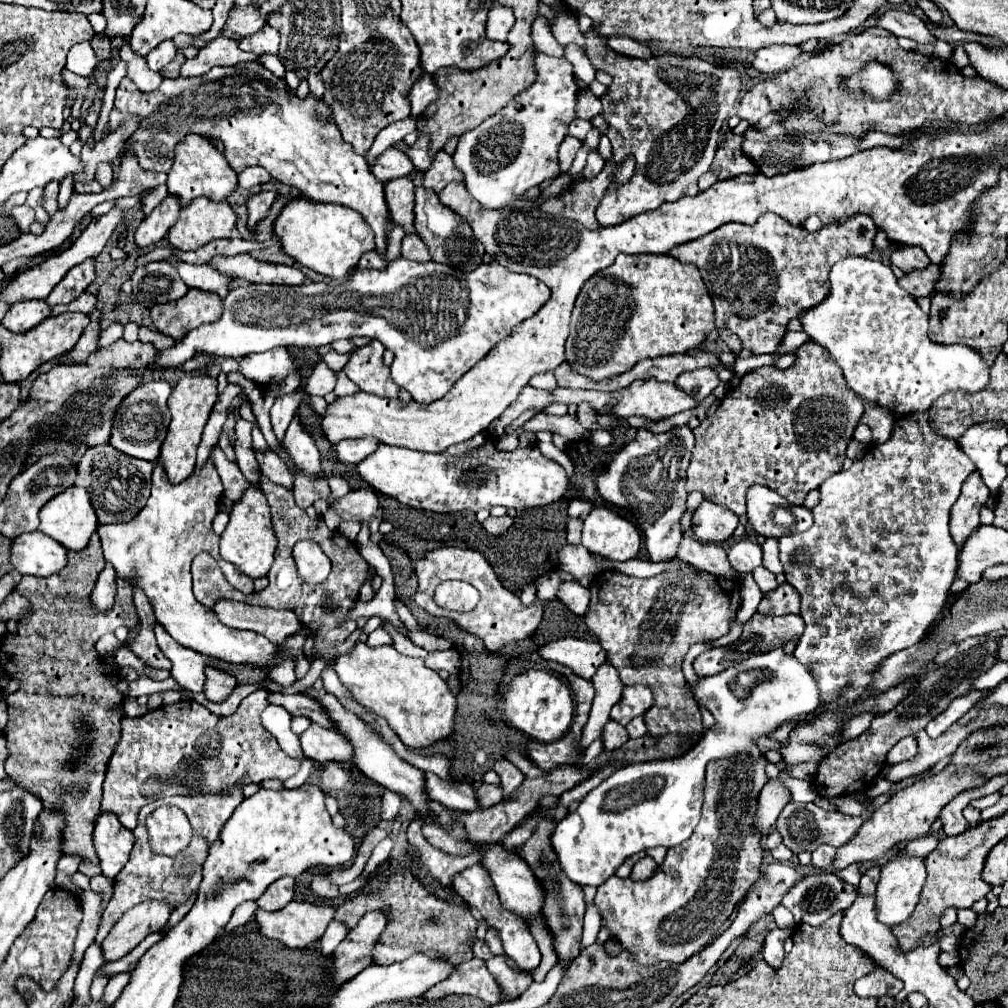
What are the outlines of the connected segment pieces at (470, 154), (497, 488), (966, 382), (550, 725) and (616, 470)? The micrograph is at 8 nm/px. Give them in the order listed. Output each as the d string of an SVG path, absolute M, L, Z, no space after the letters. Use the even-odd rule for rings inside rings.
M536 55L536 81L516 95L500 113L488 117L458 139L452 155L454 165L464 173L468 193L486 209L502 209L546 179L560 175L558 147L568 135L568 123L576 119L576 95L572 65L560 57Z
M486 431L450 447L446 457L380 443L372 455L356 465L356 469L360 477L376 491L390 495L408 507L438 513L476 513L496 505L516 511L530 511L558 501L568 489L566 471L556 461L546 459L534 443L514 451L500 451L496 447L496 439Z
M846 257L830 269L830 293L812 309L800 311L798 321L812 341L820 343L844 371L848 387L868 403L888 407L896 415L908 415L918 409L928 409L948 391L978 393L990 381L986 357L962 343L934 343L928 335L928 315L918 307L916 299L898 285L892 269L882 261L868 257Z
M528 669L514 675L500 695L500 709L510 727L544 743L552 743L568 735L574 723L574 699L568 681L562 675L544 669Z
M688 425L674 427L666 433L652 433L648 429L636 429L636 437L620 449L612 463L606 467L606 475L598 475L600 495L624 509L630 509L642 527L644 543L652 563L670 561L678 555L682 541L682 515L686 511L686 469L694 449L694 433Z

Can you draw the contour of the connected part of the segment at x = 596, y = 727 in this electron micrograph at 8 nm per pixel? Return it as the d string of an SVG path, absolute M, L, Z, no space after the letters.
M608 663L600 665L596 675L592 677L592 683L596 687L596 695L592 701L588 721L582 729L582 737L580 737L582 741L578 743L578 747L584 747L584 749L602 735L604 723L610 719L610 709L620 701L622 689L624 689L624 685L618 677L618 669Z

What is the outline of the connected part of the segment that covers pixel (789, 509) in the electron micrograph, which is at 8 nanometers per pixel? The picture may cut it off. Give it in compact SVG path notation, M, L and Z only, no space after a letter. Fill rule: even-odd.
M754 485L746 493L748 523L764 537L784 537L810 529L812 515L800 505L792 505L776 491Z

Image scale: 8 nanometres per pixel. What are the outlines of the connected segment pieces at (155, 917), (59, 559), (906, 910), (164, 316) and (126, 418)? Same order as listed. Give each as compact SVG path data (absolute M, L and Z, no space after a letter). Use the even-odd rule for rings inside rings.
M140 903L130 909L106 937L106 943L102 945L104 957L108 961L116 961L130 953L148 933L166 925L170 911L172 909L162 903Z
M40 531L22 533L12 539L10 563L20 575L50 577L66 565L66 549Z
M904 851L890 857L890 861L886 861L880 867L880 881L876 889L878 919L882 919L882 923L886 923L888 927L906 921L918 903L918 895L924 885L924 879L926 879L924 857L912 857L912 855L906 855Z
M188 289L188 293L178 301L154 305L150 317L162 335L180 341L194 327L218 321L222 317L222 299L210 291Z
M148 381L134 389L122 403L118 413L114 415L114 431L110 445L116 447L118 451L132 455L136 459L146 459L154 461L158 457L162 439L166 437L168 423L170 423L170 411L166 405L166 399L170 397L172 387L168 381Z

